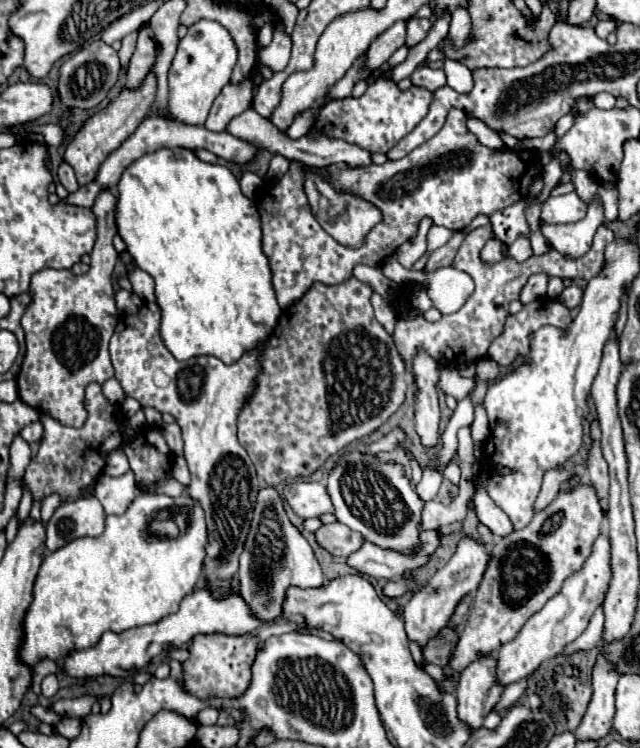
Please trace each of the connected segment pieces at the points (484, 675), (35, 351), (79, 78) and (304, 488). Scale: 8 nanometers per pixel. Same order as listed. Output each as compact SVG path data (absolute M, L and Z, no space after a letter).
M481 656L469 664L457 684L457 716L471 732L483 726L483 718L495 708L503 686L495 680L495 658Z
M109 188L101 190L91 206L93 216L97 216L97 240L93 248L91 270L81 276L75 276L67 270L55 272L53 268L45 268L33 274L29 286L31 304L21 318L27 352L17 376L19 398L39 412L51 414L55 420L69 426L81 426L87 418L83 406L83 392L87 384L103 384L105 380L113 378L109 340L119 320L119 312L115 308L115 292L111 284L113 266L119 256L113 248L113 236L117 234L115 206L117 194L113 194Z
M95 40L87 46L83 46L79 52L71 54L59 68L59 100L67 106L67 108L81 108L81 110L91 110L95 106L99 106L111 92L111 88L115 86L117 78L119 78L119 56L117 52L105 44L103 40Z
M289 482L283 488L283 498L299 518L311 518L321 516L325 512L333 512L333 504L321 482Z

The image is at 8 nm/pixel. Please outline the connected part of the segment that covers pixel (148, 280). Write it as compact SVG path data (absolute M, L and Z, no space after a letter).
M133 266L133 270L127 272L127 278L129 278L131 286L133 286L133 292L141 300L145 300L145 302L155 300L155 284L153 284L153 278L145 270L141 270L139 266Z

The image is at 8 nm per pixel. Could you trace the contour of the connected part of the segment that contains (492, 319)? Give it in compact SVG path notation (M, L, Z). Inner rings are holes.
M487 224L487 226L471 230L465 236L461 248L457 250L453 268L467 272L475 280L475 292L469 296L469 300L457 312L441 316L441 320L437 320L437 322L419 320L419 316L409 318L409 320L405 320L405 318L397 320L393 340L395 340L395 346L401 354L401 358L405 360L407 370L411 370L411 358L413 358L417 346L423 346L433 358L437 358L445 364L451 364L451 366L469 364L469 362L477 362L477 360L485 358L489 344L503 332L505 318L509 316L509 302L519 298L521 288L527 284L527 278L531 274L545 272L549 276L559 276L559 278L591 280L593 276L597 276L597 272L601 272L601 266L603 266L601 262L605 260L605 254L603 254L605 246L615 240L613 232L605 224L601 224L595 232L591 250L581 258L565 258L561 252L551 248L549 252L545 252L541 256L531 256L525 262L517 262L509 256L507 246L503 244L503 260L495 262L495 264L485 264L481 260L481 248L485 246L487 240L493 240L493 238L495 238L493 228L491 228L491 224Z

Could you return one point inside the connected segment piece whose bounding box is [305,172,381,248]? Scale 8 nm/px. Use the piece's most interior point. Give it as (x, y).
(348, 218)

